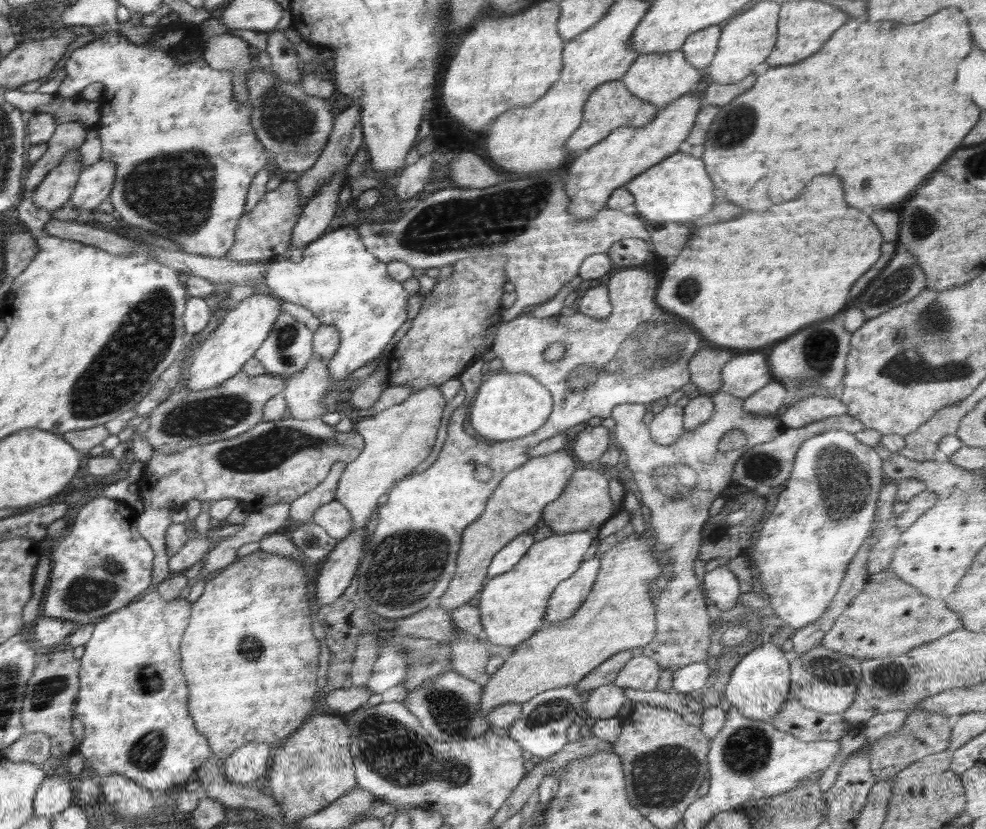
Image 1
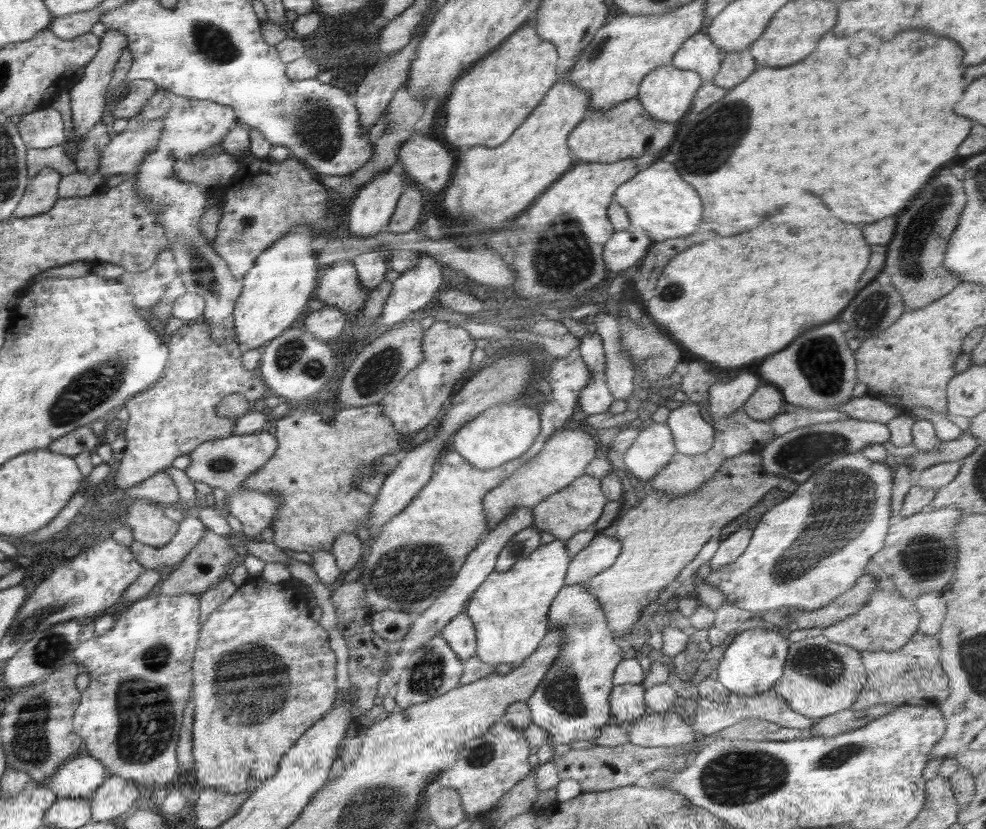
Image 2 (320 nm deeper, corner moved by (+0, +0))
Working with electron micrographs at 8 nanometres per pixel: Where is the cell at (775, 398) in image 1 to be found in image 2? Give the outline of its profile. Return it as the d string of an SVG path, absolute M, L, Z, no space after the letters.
M762 383L743 404L742 409L752 420L770 420L784 409L782 393L773 384Z

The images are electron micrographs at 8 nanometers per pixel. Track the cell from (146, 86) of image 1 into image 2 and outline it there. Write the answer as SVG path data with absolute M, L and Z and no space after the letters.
M157 88L156 93L150 97L149 102L145 104L141 112L136 116L128 118L127 128L132 130L138 128L141 124L149 124L150 121L164 121L164 128L159 138L157 147L150 152L147 157L138 164L133 172L137 176L137 191L142 198L146 198L147 203L154 203L159 208L158 226L164 227L168 237L168 247L172 248L174 262L176 262L178 275L184 282L186 293L196 293L205 300L205 309L202 318L205 322L209 322L212 326L212 339L214 342L222 340L235 340L236 323L233 321L233 312L240 300L241 293L244 292L244 282L241 279L234 278L230 266L217 253L216 249L212 250L208 244L208 240L204 238L204 234L200 232L200 216L204 212L206 206L206 194L204 194L204 186L199 184L191 184L191 182L180 182L176 177L176 162L186 161L187 163L196 163L202 160L192 161L194 156L198 156L200 152L218 146L220 140L228 134L230 126L236 122L236 117L230 106L222 103L212 102L209 100L196 100L195 98L185 97L174 94L162 88Z

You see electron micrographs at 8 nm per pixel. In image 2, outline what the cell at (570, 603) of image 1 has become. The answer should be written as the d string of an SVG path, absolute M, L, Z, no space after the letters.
M607 532L594 537L573 560L565 575L565 585L586 583L590 578L610 569L618 559L621 551L620 541Z

